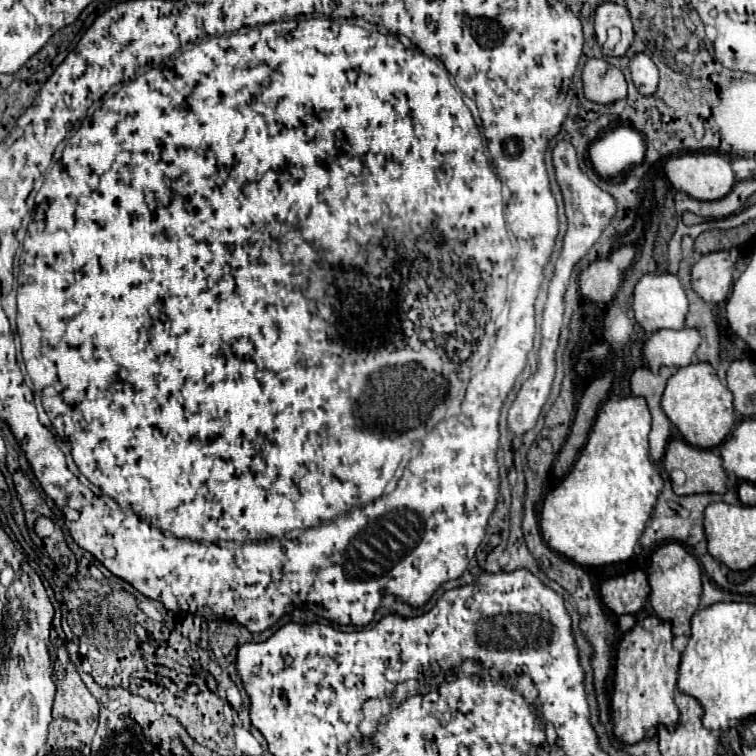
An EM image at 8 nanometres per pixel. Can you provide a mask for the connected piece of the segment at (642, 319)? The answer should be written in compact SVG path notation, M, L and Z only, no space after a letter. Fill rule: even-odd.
M665 271L665 273L653 273L643 275L633 291L633 311L637 323L647 331L653 333L657 329L681 329L685 325L687 315L687 295L681 287L681 281L677 275Z

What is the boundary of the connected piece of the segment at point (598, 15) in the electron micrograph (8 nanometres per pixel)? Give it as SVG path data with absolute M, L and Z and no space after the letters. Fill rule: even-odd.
M601 3L597 7L597 11L595 11L595 35L597 35L599 45L605 43L609 27L619 27L621 29L621 41L607 55L621 57L621 55L627 53L629 45L633 43L633 25L631 25L631 17L629 17L629 11L627 11L625 5Z

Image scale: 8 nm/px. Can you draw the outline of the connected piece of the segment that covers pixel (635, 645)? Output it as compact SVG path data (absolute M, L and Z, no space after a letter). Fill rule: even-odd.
M645 617L643 623L637 623L631 631L627 631L617 645L611 717L613 735L625 745L641 741L649 727L665 725L669 731L677 727L679 711L673 703L673 697L681 655L671 641L673 635L669 623L659 621L657 617Z

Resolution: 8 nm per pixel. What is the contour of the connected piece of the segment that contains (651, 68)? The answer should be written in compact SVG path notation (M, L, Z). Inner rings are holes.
M637 53L629 63L629 71L631 71L631 79L641 95L655 93L657 81L659 81L659 71L651 57L647 57L645 53Z

